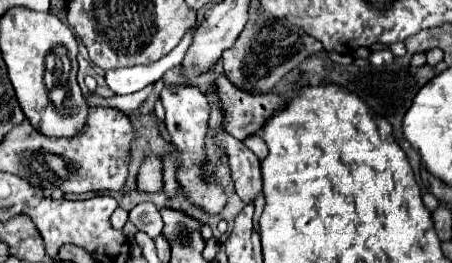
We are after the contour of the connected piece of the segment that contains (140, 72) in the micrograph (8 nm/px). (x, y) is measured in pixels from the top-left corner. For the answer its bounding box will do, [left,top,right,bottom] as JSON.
[105,27,195,95]

